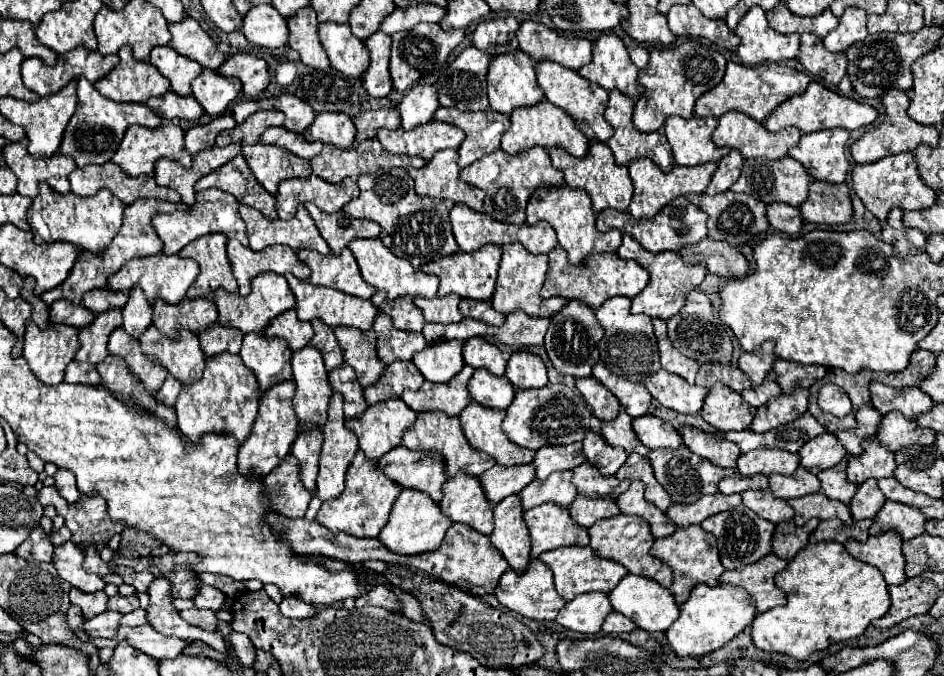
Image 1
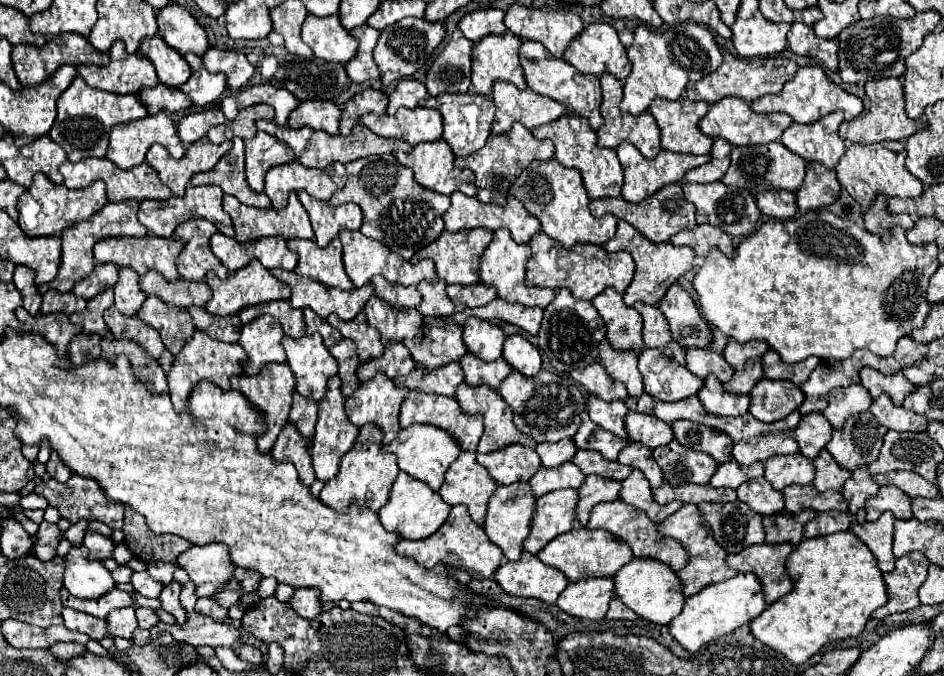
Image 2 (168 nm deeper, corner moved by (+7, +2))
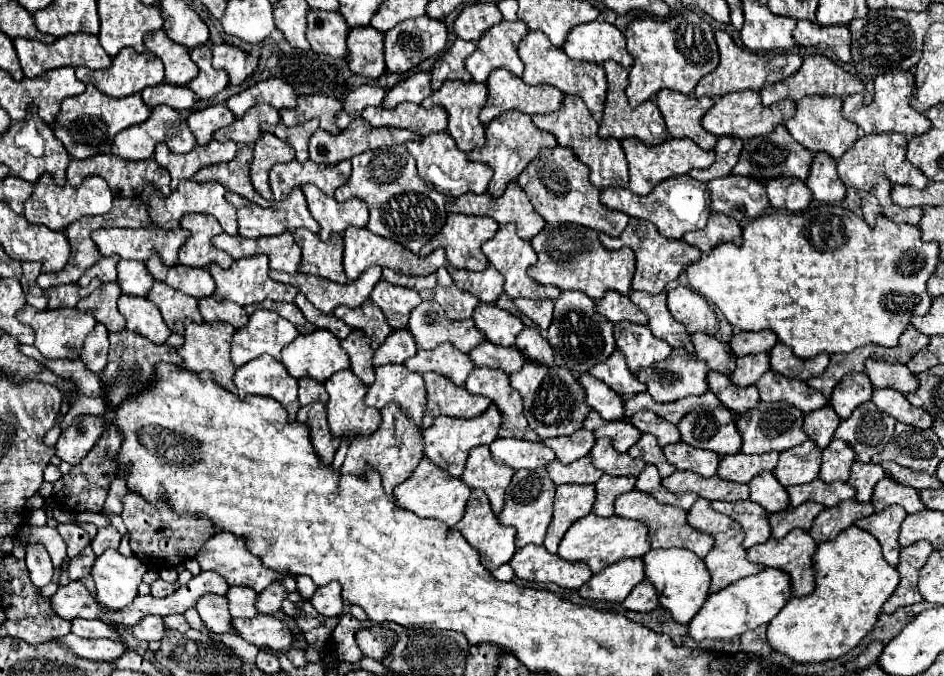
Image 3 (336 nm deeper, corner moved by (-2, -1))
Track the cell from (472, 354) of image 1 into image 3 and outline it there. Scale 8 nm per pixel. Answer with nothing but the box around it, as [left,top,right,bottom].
[472,302,524,346]

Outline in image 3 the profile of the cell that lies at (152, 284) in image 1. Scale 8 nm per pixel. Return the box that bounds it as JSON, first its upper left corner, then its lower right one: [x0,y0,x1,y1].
[92,226,188,268]

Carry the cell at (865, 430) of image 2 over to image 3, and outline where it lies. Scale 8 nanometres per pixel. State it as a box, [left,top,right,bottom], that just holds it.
[834,402,896,462]

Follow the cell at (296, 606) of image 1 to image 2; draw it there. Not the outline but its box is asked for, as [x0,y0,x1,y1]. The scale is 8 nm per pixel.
[289,589,323,619]

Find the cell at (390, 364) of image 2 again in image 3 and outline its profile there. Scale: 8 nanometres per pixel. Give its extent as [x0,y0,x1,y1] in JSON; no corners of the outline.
[374,330,418,368]

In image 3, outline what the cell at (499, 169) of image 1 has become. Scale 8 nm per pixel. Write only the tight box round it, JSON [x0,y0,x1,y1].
[468,110,558,198]

